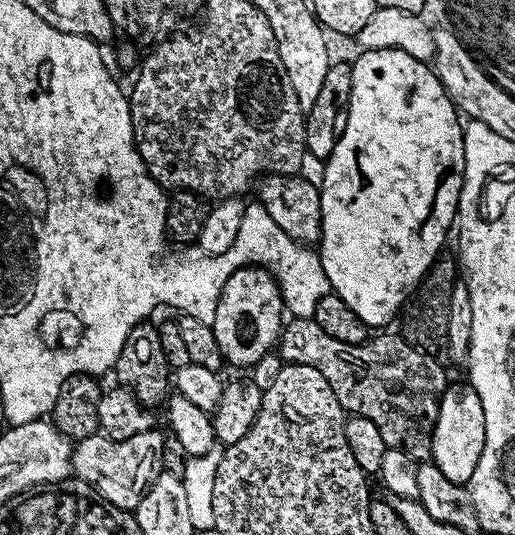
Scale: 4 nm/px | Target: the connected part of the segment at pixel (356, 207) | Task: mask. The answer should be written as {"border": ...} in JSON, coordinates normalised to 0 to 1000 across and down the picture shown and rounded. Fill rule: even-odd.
{"border":[[[750,90],[748,93],[699,95],[697,107],[682,120],[685,138],[685,176],[682,196],[674,215],[674,234],[666,237],[666,249],[658,252],[654,273],[647,288],[631,301],[635,314],[627,321],[619,368],[623,370],[623,407],[627,409],[627,439],[616,450],[616,469],[623,482],[623,497],[631,497],[631,512],[643,529],[649,551],[660,553],[701,594],[701,602],[713,606],[715,615],[744,617],[759,596],[773,593],[783,581],[783,570],[790,566],[800,546],[819,525],[821,518],[837,505],[837,493],[847,479],[862,469],[868,449],[868,432],[878,432],[891,394],[891,364],[899,353],[899,320],[903,318],[903,280],[899,279],[899,241],[893,211],[883,193],[868,181],[868,170],[860,166],[860,155],[847,142],[843,125],[835,118],[802,108],[779,93]]]}

